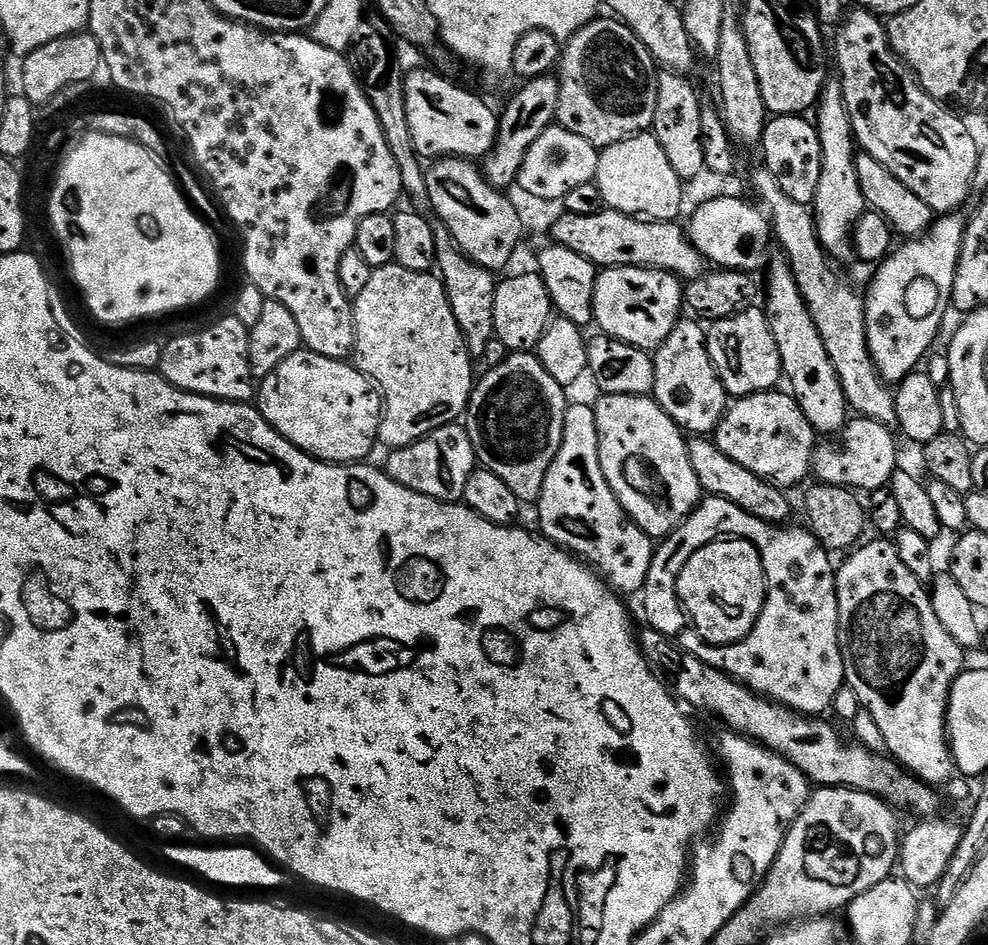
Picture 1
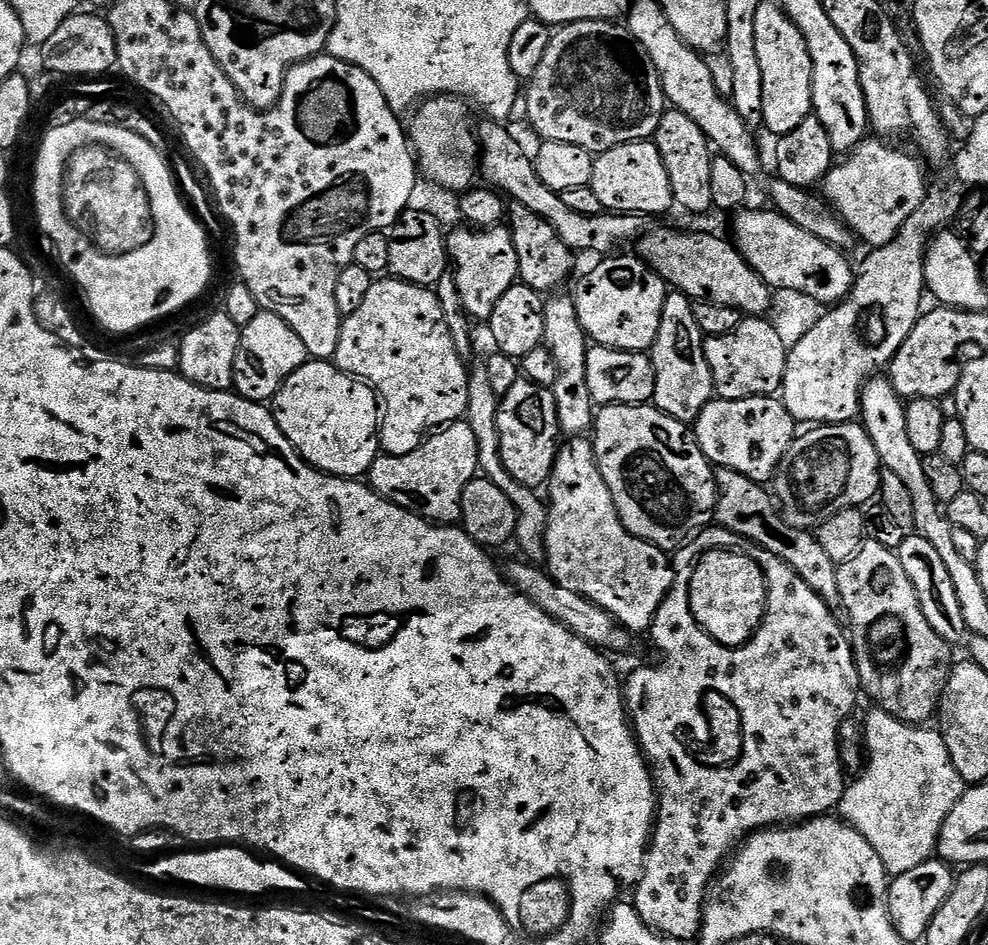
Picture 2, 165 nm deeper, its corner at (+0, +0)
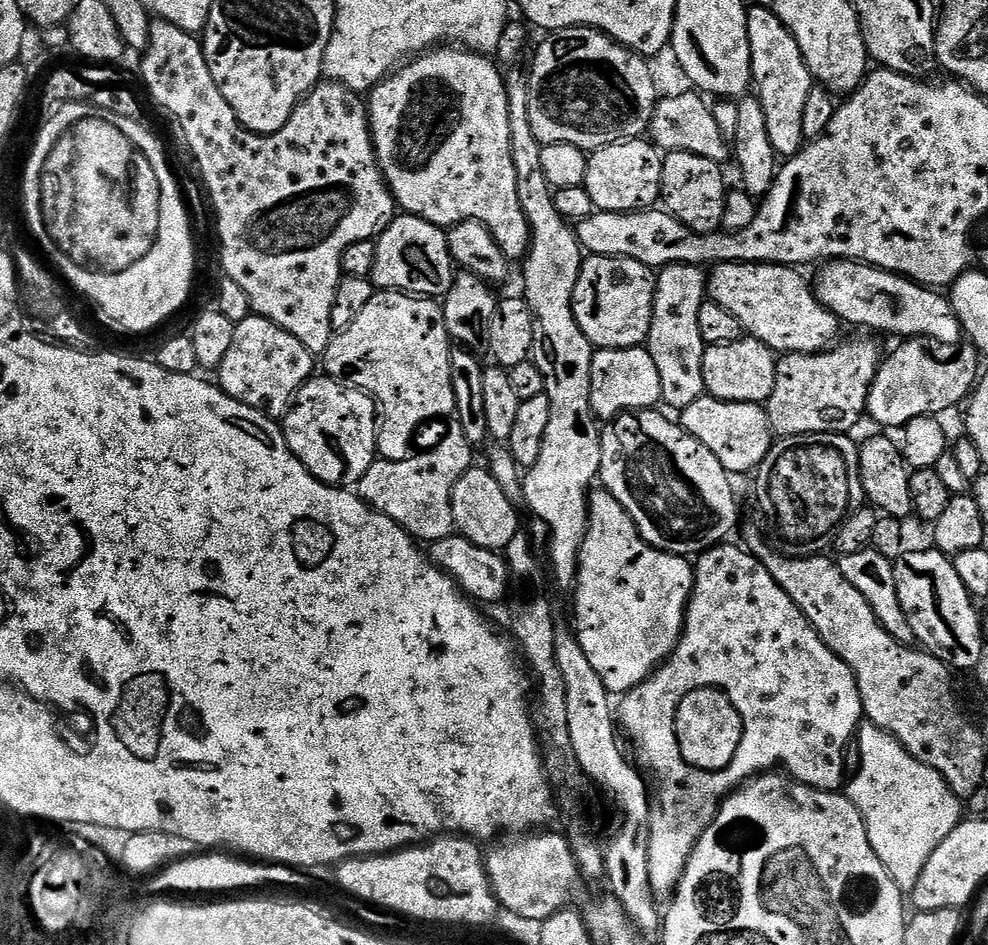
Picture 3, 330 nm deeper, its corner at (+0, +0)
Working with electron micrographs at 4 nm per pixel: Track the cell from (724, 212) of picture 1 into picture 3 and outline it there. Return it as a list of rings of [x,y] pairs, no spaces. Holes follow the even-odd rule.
[[[833,260],[820,270],[814,279],[818,302],[822,302],[822,306],[830,309],[845,325],[857,324],[860,328],[873,328],[876,332],[900,336],[896,338],[933,336],[949,346],[961,343],[960,320],[947,295],[926,288],[907,276],[897,276],[894,272],[875,268],[873,264],[862,264],[858,260]]]

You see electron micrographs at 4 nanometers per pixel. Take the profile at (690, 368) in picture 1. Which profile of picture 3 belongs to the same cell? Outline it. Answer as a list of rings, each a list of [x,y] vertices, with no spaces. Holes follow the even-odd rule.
[[[671,264],[659,269],[652,293],[652,325],[646,347],[658,366],[662,378],[661,401],[675,410],[683,410],[698,397],[705,395],[702,378],[702,358],[705,343],[698,334],[698,310],[706,299],[706,272],[694,264]]]

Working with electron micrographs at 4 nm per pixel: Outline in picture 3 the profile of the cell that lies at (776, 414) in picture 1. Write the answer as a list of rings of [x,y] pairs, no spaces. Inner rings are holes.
[[[702,395],[690,406],[686,406],[678,416],[678,423],[685,428],[730,474],[759,469],[774,443],[772,423],[768,421],[767,411],[759,404],[746,402],[726,402],[710,395]]]

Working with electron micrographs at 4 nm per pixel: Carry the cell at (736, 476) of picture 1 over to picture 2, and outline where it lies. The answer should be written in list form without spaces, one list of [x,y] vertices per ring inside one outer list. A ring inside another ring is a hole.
[[[716,468],[716,514],[715,523],[732,531],[749,545],[764,548],[774,554],[782,562],[786,562],[814,590],[825,600],[832,602],[836,595],[837,565],[830,558],[826,558],[826,550],[816,541],[811,531],[795,528],[784,521],[773,493],[768,492],[763,483],[746,478],[729,468]]]

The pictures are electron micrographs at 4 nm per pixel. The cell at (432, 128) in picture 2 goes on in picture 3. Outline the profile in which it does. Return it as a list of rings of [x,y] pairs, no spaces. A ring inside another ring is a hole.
[[[437,46],[415,58],[409,59],[399,70],[380,81],[372,89],[366,100],[368,109],[368,124],[372,127],[372,145],[376,148],[376,161],[380,163],[380,173],[388,183],[388,189],[396,199],[397,205],[407,215],[417,216],[431,224],[451,226],[461,224],[464,220],[477,220],[490,230],[496,239],[496,245],[509,262],[523,261],[532,244],[532,231],[528,225],[526,214],[522,210],[522,202],[518,202],[518,182],[514,170],[514,158],[510,150],[510,114],[508,113],[508,86],[505,73],[498,67],[495,59],[487,55],[470,52],[459,46]]]

